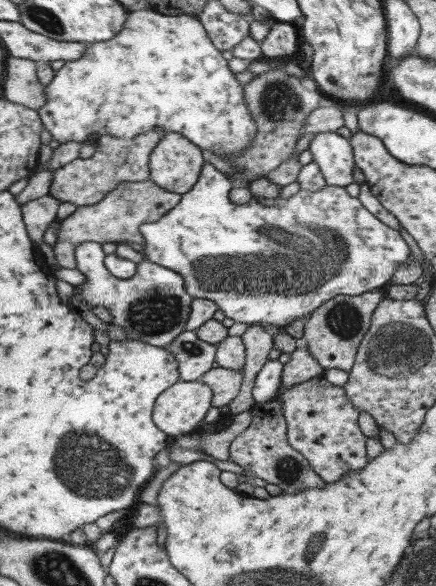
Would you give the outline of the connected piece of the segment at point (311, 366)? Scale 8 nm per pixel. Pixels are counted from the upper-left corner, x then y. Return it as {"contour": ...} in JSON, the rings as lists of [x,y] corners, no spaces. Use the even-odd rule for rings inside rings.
{"contour":[[[303,340],[299,342],[300,344],[294,354],[291,355],[290,361],[284,365],[280,395],[283,395],[284,391],[298,385],[298,383],[308,382],[324,374],[324,368],[316,360],[316,357],[312,356],[308,343],[303,342]]]}

